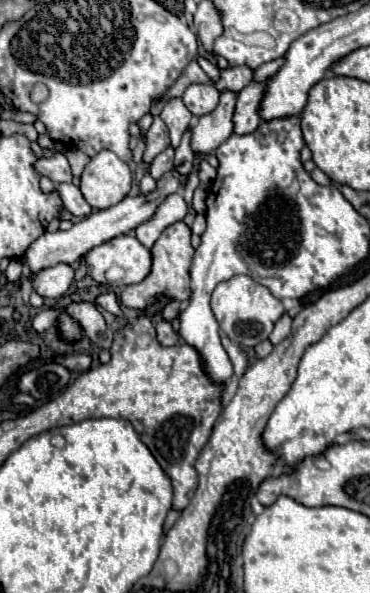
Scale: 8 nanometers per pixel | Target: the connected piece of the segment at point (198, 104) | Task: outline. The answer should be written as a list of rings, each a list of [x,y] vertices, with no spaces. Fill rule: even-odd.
[[[190,85],[184,91],[182,101],[194,117],[202,117],[212,113],[212,109],[216,109],[218,97],[220,97],[220,91],[214,85]]]

